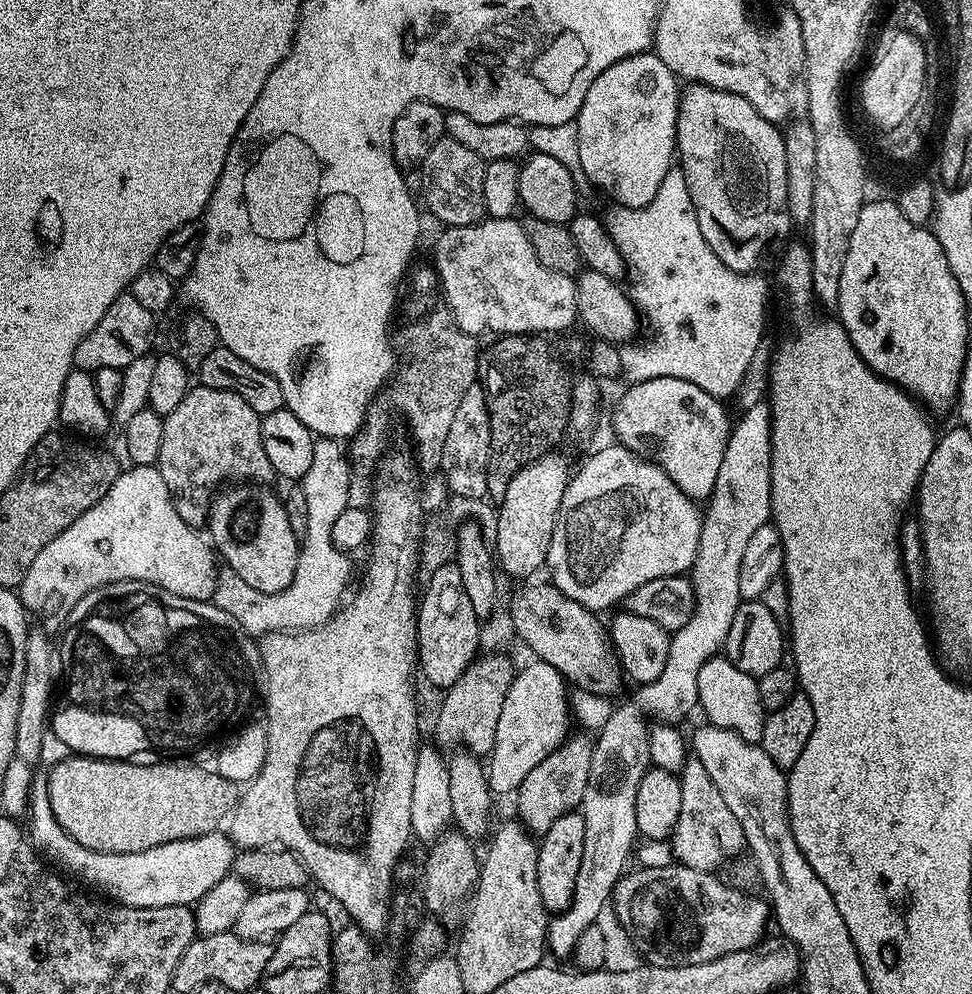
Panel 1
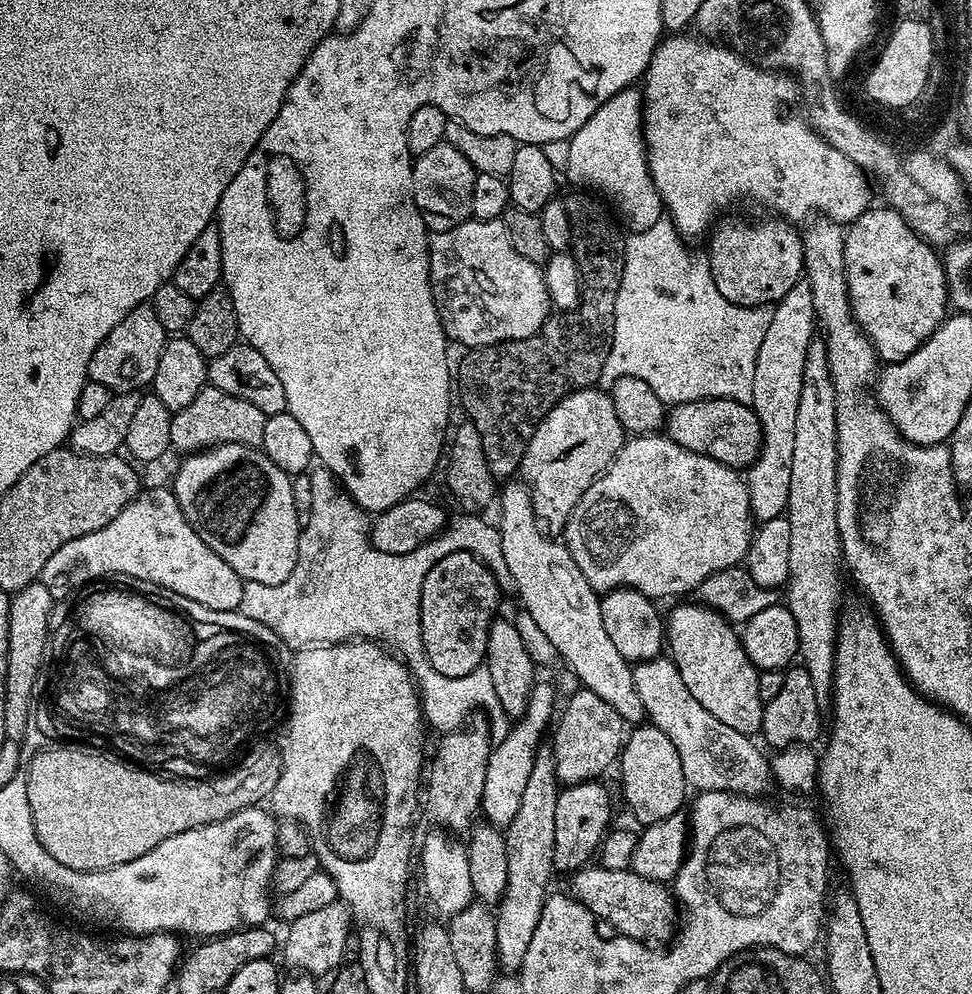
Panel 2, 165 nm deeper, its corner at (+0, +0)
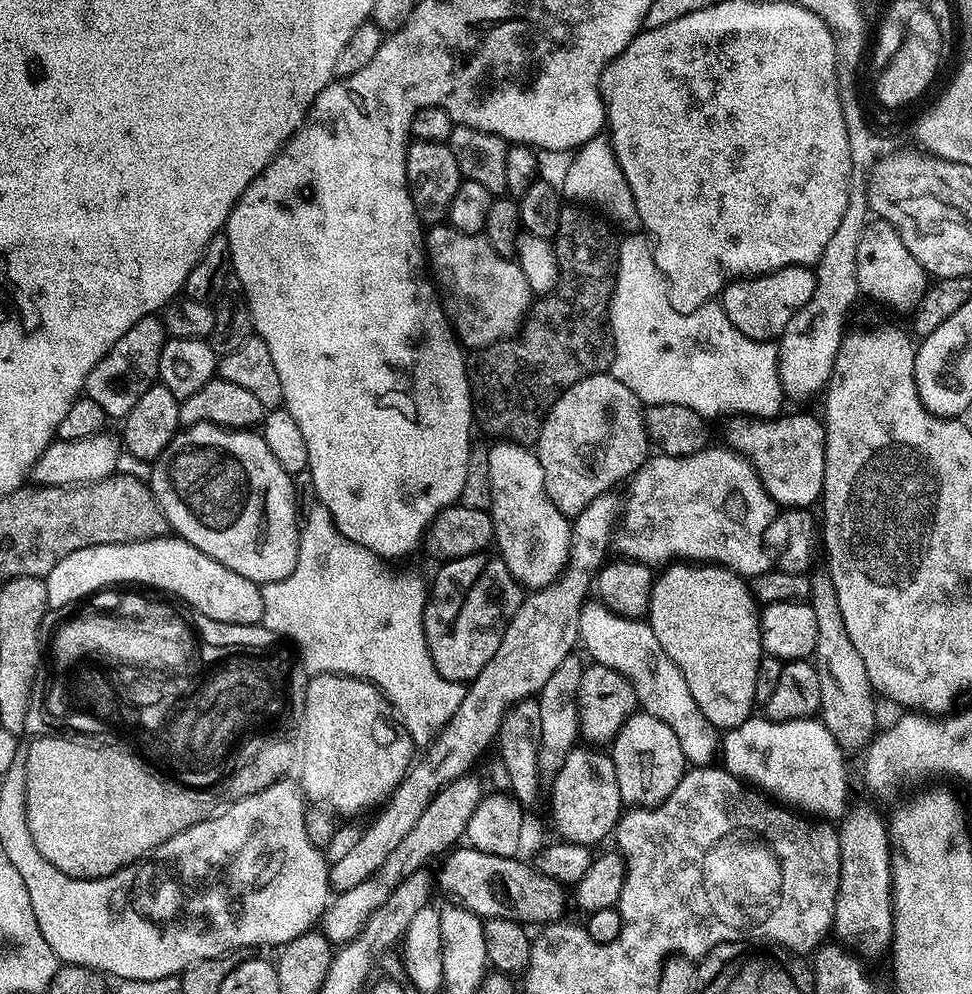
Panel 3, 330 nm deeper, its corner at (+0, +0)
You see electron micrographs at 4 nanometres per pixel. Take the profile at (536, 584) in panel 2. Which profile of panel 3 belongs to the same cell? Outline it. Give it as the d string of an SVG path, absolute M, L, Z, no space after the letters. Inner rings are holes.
M496 442L488 449L488 465L492 487L490 515L495 535L525 536L528 539L521 544L502 545L498 548L498 555L506 562L512 577L525 589L535 590L555 583L568 566L568 551L572 542L564 538L561 544L555 544L556 536L566 532L566 518L546 494L540 459L531 447Z

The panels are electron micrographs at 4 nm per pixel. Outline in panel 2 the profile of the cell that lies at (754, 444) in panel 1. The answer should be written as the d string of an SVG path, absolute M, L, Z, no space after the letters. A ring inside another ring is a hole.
M801 282L795 284L782 299L776 301L772 308L770 326L766 330L766 338L762 338L762 346L758 346L758 358L754 362L754 390L752 391L750 407L756 412L756 417L760 423L760 452L756 455L756 459L753 460L746 469L746 483L748 487L749 504L751 506L751 515L760 522L769 520L775 516L785 515L788 506L788 495L790 494L790 462L794 458L794 420L798 418L798 400L802 394L802 374L806 370L806 350L813 342L814 333L812 333L812 324L814 326L816 321L816 307L814 306L812 291L808 288L807 283Z

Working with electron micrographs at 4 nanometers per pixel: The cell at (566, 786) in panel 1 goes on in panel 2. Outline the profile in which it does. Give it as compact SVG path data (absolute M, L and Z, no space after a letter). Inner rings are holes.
M583 686L567 697L568 705L559 713L551 733L550 747L556 763L556 778L561 785L587 784L600 778L608 767L617 763L620 750L626 739L624 719L610 706ZM557 723L557 724L556 724ZM556 728L556 733L555 732Z

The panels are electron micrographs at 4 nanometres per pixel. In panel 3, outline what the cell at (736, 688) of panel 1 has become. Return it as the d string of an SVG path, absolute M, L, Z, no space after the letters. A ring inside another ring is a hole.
M676 562L665 567L664 572L652 581L652 596L649 598L646 622L654 630L662 650L682 670L698 710L718 730L729 730L753 715L756 707L754 677L762 655L760 646L760 612L752 594L749 581L736 575L729 568L721 568L707 562Z

